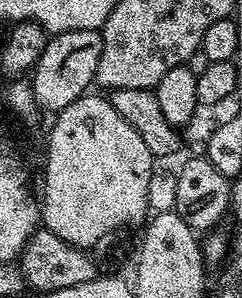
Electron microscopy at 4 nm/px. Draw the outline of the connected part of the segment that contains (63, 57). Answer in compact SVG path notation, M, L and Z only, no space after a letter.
M98 30L56 32L48 39L41 58L33 69L33 91L38 103L50 114L58 114L65 106L88 95L89 86L96 83L95 74L102 54L102 33Z

